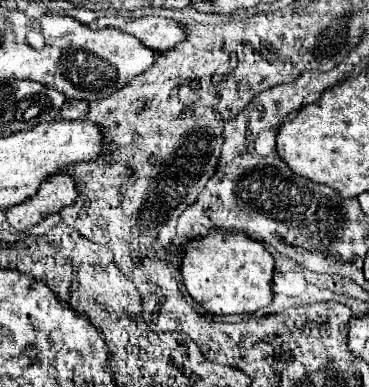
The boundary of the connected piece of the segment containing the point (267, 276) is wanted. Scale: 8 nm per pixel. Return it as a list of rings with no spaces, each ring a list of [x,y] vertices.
[[[208,232],[204,236],[190,238],[184,244],[176,246],[176,254],[180,256],[180,274],[188,294],[208,312],[212,314],[244,314],[256,312],[272,302],[272,272],[274,272],[274,258],[266,252],[266,248],[242,234],[242,232]]]

